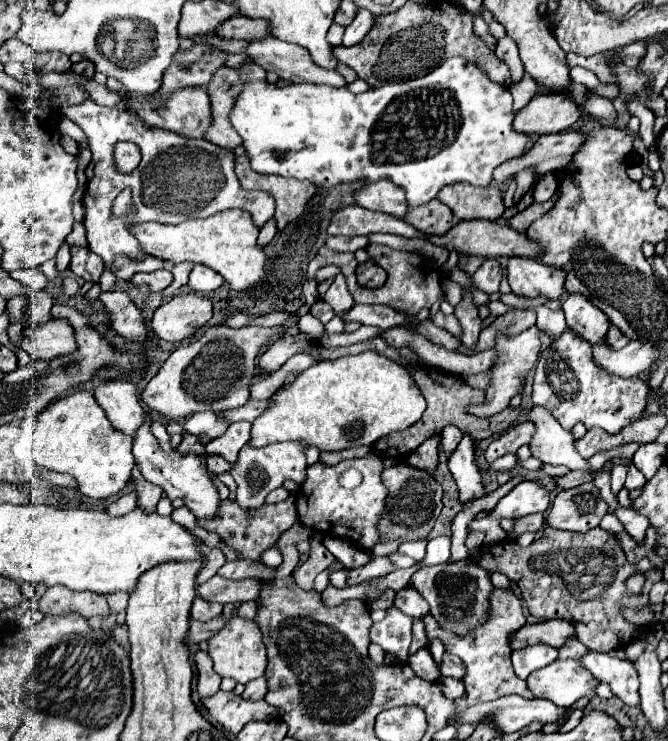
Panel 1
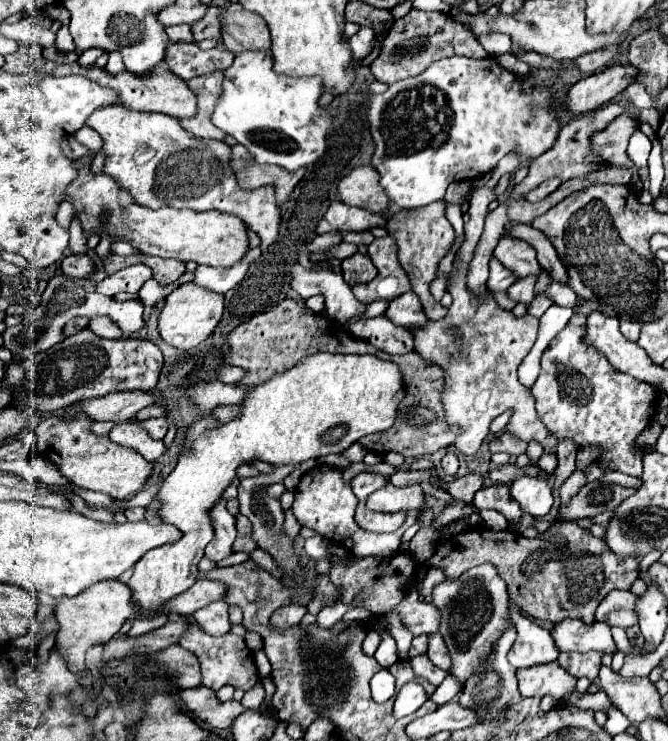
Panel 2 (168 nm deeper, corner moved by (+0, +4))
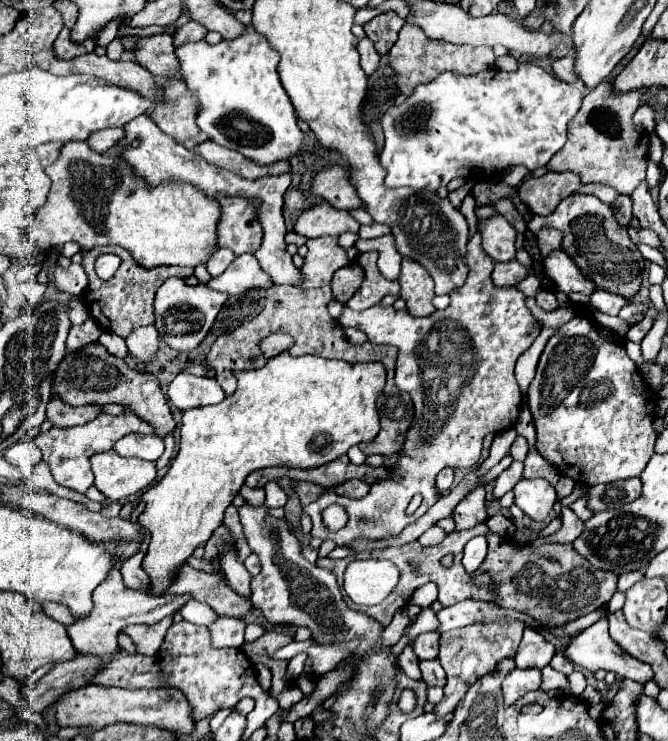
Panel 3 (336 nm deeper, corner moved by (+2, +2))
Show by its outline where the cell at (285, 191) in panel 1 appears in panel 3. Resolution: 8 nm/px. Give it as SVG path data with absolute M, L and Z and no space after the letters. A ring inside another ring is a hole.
M210 140L200 144L198 148L194 148L194 152L200 154L206 162L226 168L248 180L258 180L264 176L280 176L280 174L290 172L290 162L276 162L272 166L256 166L256 162L248 162L248 158L244 158L244 156L236 154L234 150L228 150L216 142L210 142Z

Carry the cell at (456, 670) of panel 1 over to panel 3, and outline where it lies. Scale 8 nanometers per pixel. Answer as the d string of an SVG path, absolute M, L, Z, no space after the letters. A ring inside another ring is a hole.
M436 632L420 634L412 642L412 648L420 660L436 660L438 658L438 640L440 640L440 636Z

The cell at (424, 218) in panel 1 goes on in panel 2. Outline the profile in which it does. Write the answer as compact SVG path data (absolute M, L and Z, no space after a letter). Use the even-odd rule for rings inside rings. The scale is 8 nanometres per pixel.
M434 202L434 204L428 204L424 208L402 210L402 212L398 212L398 216L392 216L386 222L388 234L398 244L398 260L400 260L404 272L410 276L412 292L418 294L418 298L422 302L422 308L424 308L424 314L430 320L440 320L440 318L446 316L446 308L432 298L428 286L436 278L438 262L446 256L446 252L450 250L450 246L452 246L452 242L456 238L450 222L444 216L444 210L446 210L446 204L444 202Z

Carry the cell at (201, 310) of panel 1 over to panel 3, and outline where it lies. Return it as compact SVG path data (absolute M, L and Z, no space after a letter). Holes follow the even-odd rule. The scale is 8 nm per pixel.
M170 278L160 286L154 300L154 314L156 314L156 328L160 338L178 352L190 352L198 348L198 344L206 338L208 330L212 328L222 304L226 302L226 294L214 292L204 284L188 286L182 278Z

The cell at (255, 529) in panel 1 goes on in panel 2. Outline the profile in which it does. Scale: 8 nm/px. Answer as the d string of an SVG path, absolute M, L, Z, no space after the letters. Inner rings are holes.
M238 514L236 518L236 530L238 530L238 536L234 540L234 552L252 552L256 550L256 542L252 540L252 524L246 520L246 516Z

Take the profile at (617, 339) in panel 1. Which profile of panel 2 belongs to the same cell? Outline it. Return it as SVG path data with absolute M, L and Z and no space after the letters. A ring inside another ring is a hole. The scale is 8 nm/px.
M622 320L622 324L620 324L622 334L624 334L628 340L632 340L632 342L638 340L640 328L642 328L642 322L640 322L640 320Z

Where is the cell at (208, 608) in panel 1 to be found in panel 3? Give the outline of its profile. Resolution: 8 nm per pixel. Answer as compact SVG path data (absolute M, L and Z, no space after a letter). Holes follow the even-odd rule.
M218 616L214 624L208 626L212 646L216 648L240 648L244 644L244 620L232 616Z

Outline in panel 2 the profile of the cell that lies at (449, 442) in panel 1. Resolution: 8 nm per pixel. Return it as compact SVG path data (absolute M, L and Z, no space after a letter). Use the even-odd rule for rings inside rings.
M450 448L448 452L446 452L446 456L442 458L442 470L448 474L448 476L456 476L456 472L458 472L458 456L456 456L456 452Z

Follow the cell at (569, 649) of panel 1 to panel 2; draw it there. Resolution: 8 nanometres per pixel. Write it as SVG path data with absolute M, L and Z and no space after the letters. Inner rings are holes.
M562 652L558 656L558 664L572 676L580 678L580 676L586 676L590 680L594 680L598 676L598 668L600 668L600 658L602 654L600 652L586 652L586 654L580 654L580 652Z

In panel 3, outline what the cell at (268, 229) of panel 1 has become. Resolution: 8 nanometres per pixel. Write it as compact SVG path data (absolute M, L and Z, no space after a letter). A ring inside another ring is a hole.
M218 196L222 206L222 218L218 226L218 244L222 248L230 248L238 254L254 254L260 246L262 228L256 220L256 202L248 200L228 200L226 196Z

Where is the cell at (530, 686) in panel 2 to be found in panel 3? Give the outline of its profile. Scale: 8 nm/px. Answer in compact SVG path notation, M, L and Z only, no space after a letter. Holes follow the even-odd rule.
M514 668L514 670L504 678L504 684L502 684L504 702L506 702L506 704L512 704L512 702L516 702L518 698L522 698L524 692L540 690L540 684L542 684L542 674L540 674L540 670L520 670L520 668Z

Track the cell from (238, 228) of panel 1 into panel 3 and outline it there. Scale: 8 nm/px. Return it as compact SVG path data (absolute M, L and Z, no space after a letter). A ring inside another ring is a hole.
M66 142L60 158L46 168L48 176L52 178L52 188L46 204L36 210L36 220L28 230L30 242L40 248L50 248L74 240L82 246L82 250L116 244L132 252L136 262L146 268L154 268L160 264L194 268L198 264L208 262L218 250L216 228L222 212L220 204L204 198L204 194L200 194L194 186L182 182L168 182L158 188L148 188L144 182L132 178L132 170L122 164L124 162L120 162L118 156L98 154L90 150L86 142Z

